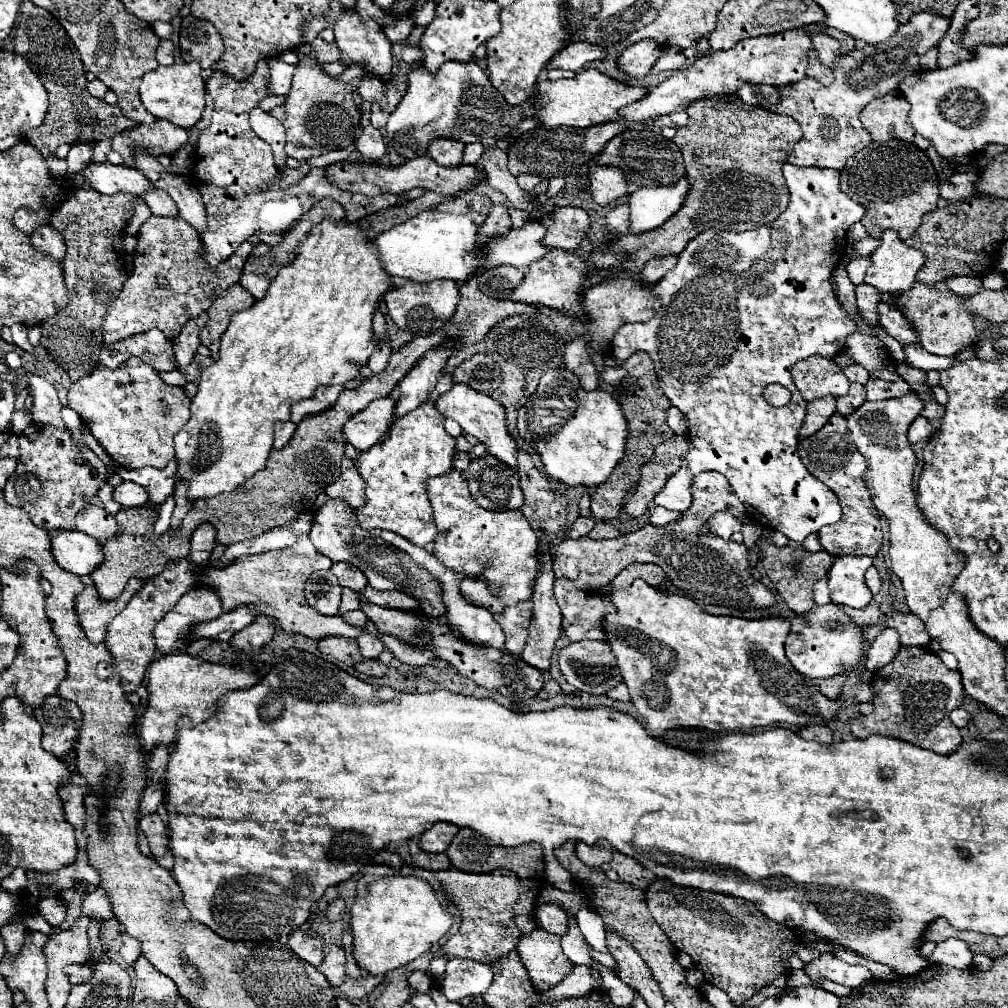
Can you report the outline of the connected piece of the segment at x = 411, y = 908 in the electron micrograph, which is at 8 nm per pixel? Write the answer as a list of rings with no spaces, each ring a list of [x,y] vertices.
[[[366,874],[358,880],[358,896],[350,908],[350,928],[354,936],[352,954],[360,970],[382,976],[390,970],[406,966],[420,954],[428,952],[450,926],[452,916],[444,912],[426,880],[402,874]]]

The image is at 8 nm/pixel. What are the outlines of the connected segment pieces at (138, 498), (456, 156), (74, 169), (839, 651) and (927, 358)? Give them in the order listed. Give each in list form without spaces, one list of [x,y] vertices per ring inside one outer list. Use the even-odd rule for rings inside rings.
[[[122,482],[120,486],[114,488],[112,496],[114,502],[118,502],[122,508],[136,508],[148,502],[148,492],[134,482]]]
[[[434,138],[434,142],[430,142],[430,150],[428,150],[428,154],[440,166],[462,164],[462,152],[464,152],[464,144],[460,144],[458,140],[452,140],[452,138]]]
[[[72,146],[68,152],[66,162],[68,162],[68,174],[75,174],[84,169],[92,158],[92,146]]]
[[[836,604],[814,606],[808,614],[794,616],[790,620],[790,634],[786,638],[786,656],[792,666],[806,678],[830,678],[858,668],[862,656],[862,636],[860,630]]]
[[[904,344],[904,354],[906,354],[904,362],[910,368],[918,370],[948,370],[956,362],[954,356],[938,356],[930,354],[928,350],[922,350],[922,344]]]

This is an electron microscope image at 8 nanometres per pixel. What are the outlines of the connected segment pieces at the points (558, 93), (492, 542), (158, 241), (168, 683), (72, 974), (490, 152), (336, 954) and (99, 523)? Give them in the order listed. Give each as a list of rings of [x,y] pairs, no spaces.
[[[588,68],[576,74],[572,80],[544,80],[538,82],[534,94],[534,118],[544,128],[554,126],[574,126],[574,128],[588,128],[600,122],[610,122],[618,118],[618,110],[640,100],[648,90],[642,86],[628,86],[620,84],[606,74],[598,72],[596,68]]]
[[[458,470],[428,480],[428,498],[434,508],[438,536],[434,540],[434,556],[460,574],[484,580],[502,606],[514,606],[532,598],[532,582],[538,574],[538,538],[526,522],[522,510],[488,512],[480,508],[468,490],[468,482]]]
[[[150,216],[138,230],[138,246],[134,250],[134,268],[128,272],[128,280],[108,310],[102,332],[106,344],[114,344],[134,334],[158,328],[170,340],[178,338],[182,326],[196,318],[202,310],[208,310],[214,298],[218,298],[228,286],[236,284],[242,266],[252,250],[252,244],[244,242],[224,264],[212,268],[202,258],[200,236],[182,218]]]
[[[170,654],[152,660],[148,670],[148,704],[142,714],[140,724],[140,742],[150,752],[156,746],[170,746],[178,738],[178,720],[188,718],[192,724],[202,724],[218,712],[218,700],[232,690],[252,688],[258,682],[258,676],[252,668],[228,666],[228,664],[210,664],[202,658],[190,654]]]
[[[66,966],[66,974],[72,984],[82,984],[82,982],[90,980],[92,970],[90,970],[90,966]]]
[[[490,146],[484,150],[482,158],[480,158],[480,164],[486,168],[488,172],[488,184],[502,192],[512,206],[516,206],[518,210],[532,210],[532,198],[526,198],[524,192],[520,190],[520,186],[516,184],[516,178],[508,172],[508,158],[506,158],[506,152],[496,148],[496,146]]]
[[[332,948],[330,954],[318,964],[318,970],[328,978],[330,986],[340,986],[344,982],[344,966],[346,966],[346,956],[344,948]]]
[[[90,504],[86,506],[86,510],[82,510],[82,514],[78,514],[76,530],[96,540],[108,540],[116,532],[116,520],[104,508]]]

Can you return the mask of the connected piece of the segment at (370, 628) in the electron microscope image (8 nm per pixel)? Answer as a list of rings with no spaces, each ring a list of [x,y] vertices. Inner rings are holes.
[[[368,622],[362,628],[362,634],[358,638],[358,644],[360,644],[360,654],[364,658],[378,658],[380,652],[384,650],[384,644],[378,638],[378,630],[376,630],[376,626],[372,622]]]

